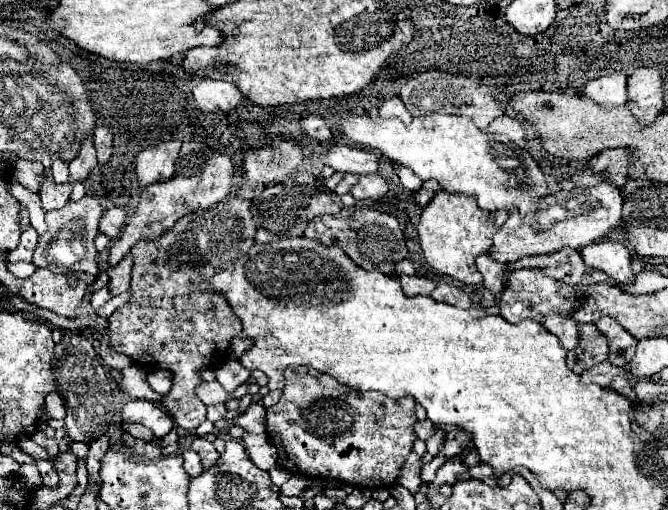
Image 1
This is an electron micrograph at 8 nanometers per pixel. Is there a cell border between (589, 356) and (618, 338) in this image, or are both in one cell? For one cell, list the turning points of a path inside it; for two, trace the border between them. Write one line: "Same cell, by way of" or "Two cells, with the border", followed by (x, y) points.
Two cells, with the border (596, 324), (597, 328), (600, 330), (600, 333), (603, 333), (607, 337), (607, 340), (610, 344), (608, 361)

